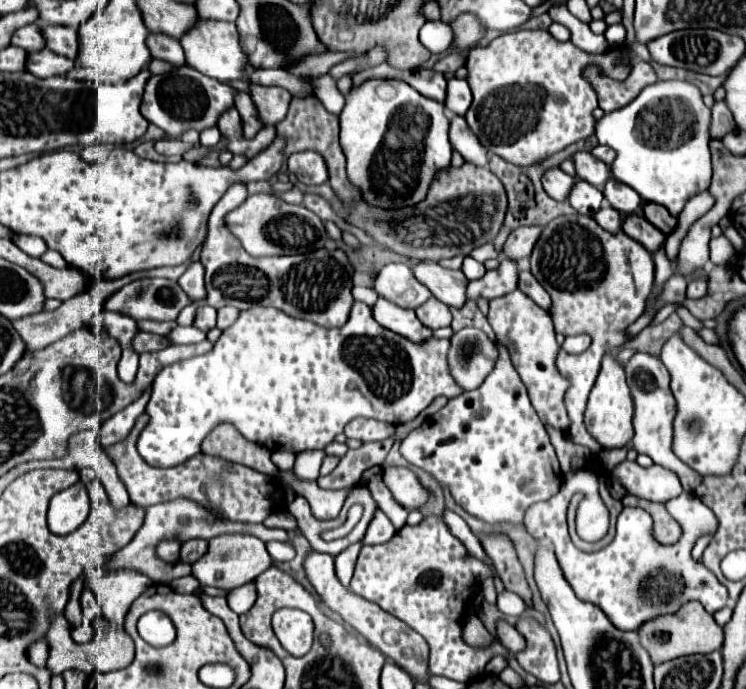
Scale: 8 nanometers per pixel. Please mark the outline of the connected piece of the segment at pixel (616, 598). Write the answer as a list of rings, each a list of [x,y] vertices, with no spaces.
[[[587,469],[569,471],[563,477],[563,485],[555,497],[531,505],[525,513],[527,531],[531,531],[539,541],[551,539],[563,575],[579,599],[597,605],[611,619],[611,623],[623,631],[637,631],[643,623],[655,617],[673,615],[689,601],[699,601],[707,609],[707,613],[715,613],[727,605],[727,589],[707,567],[693,561],[691,557],[695,539],[705,533],[715,533],[715,515],[697,495],[681,493],[667,503],[671,517],[681,525],[683,531],[677,543],[657,543],[653,539],[653,520],[650,514],[641,508],[624,507],[617,517],[615,539],[599,551],[585,553],[571,543],[565,519],[567,495],[579,491],[583,479],[597,477]]]

